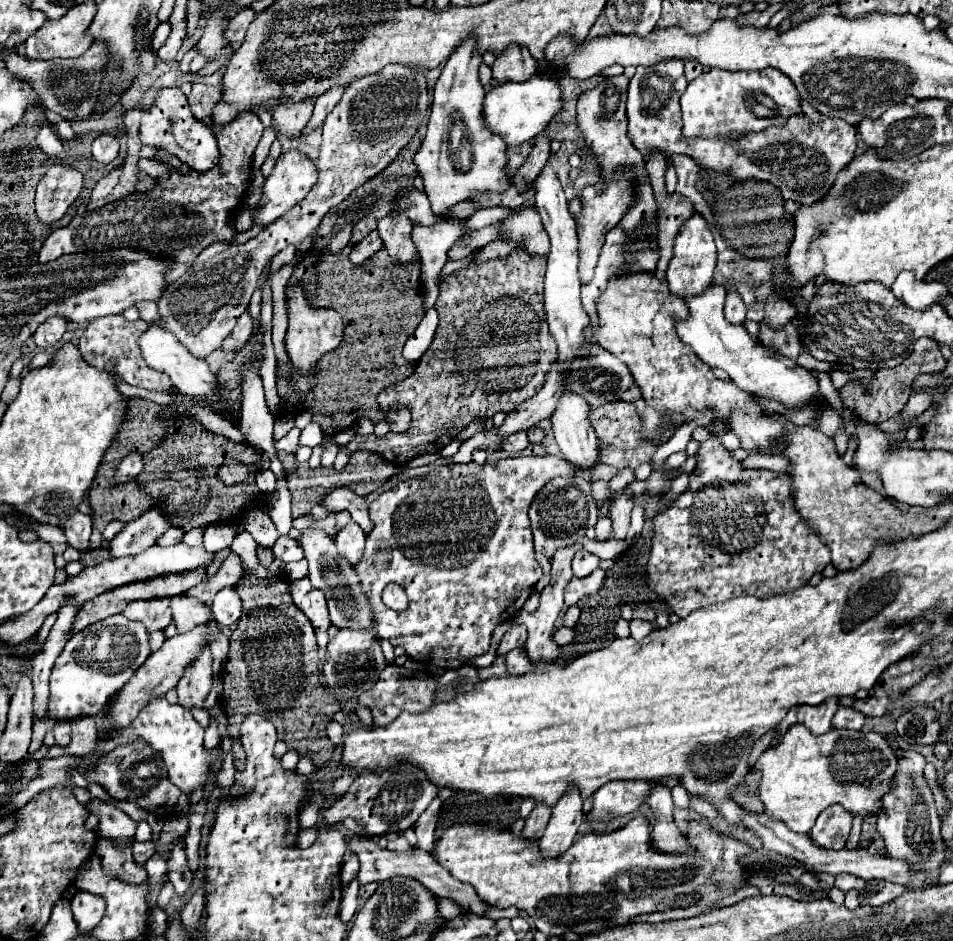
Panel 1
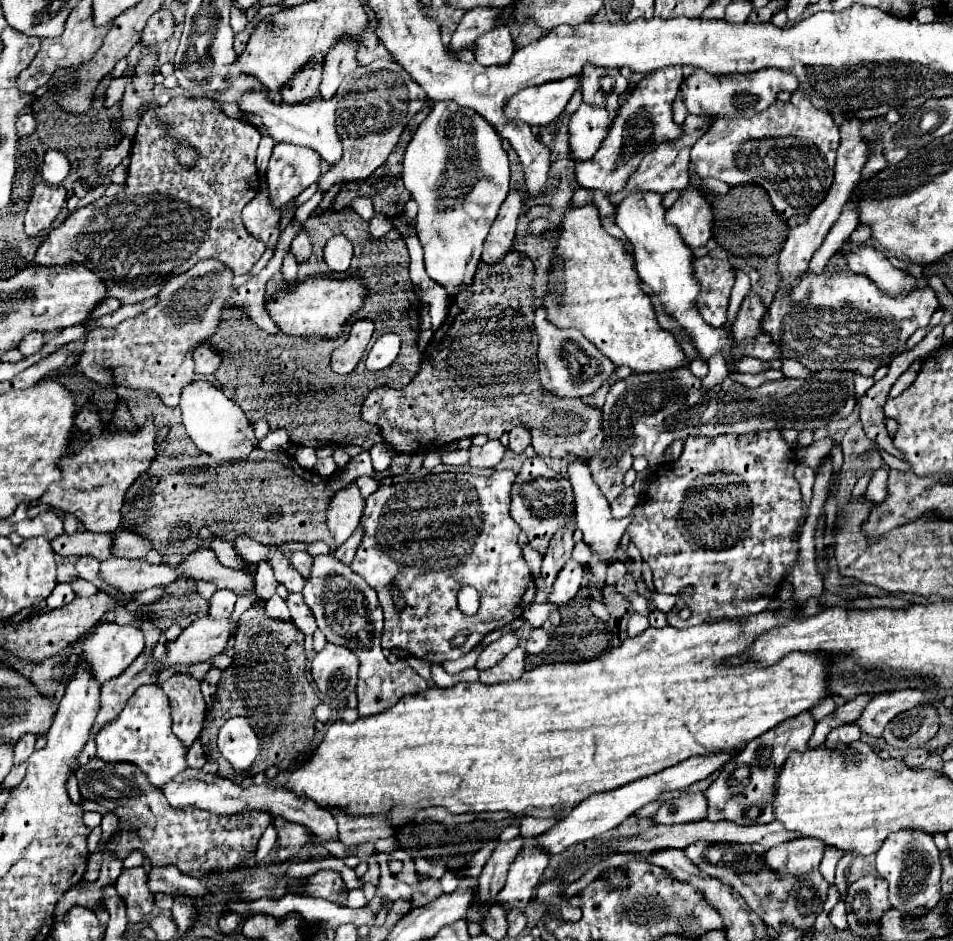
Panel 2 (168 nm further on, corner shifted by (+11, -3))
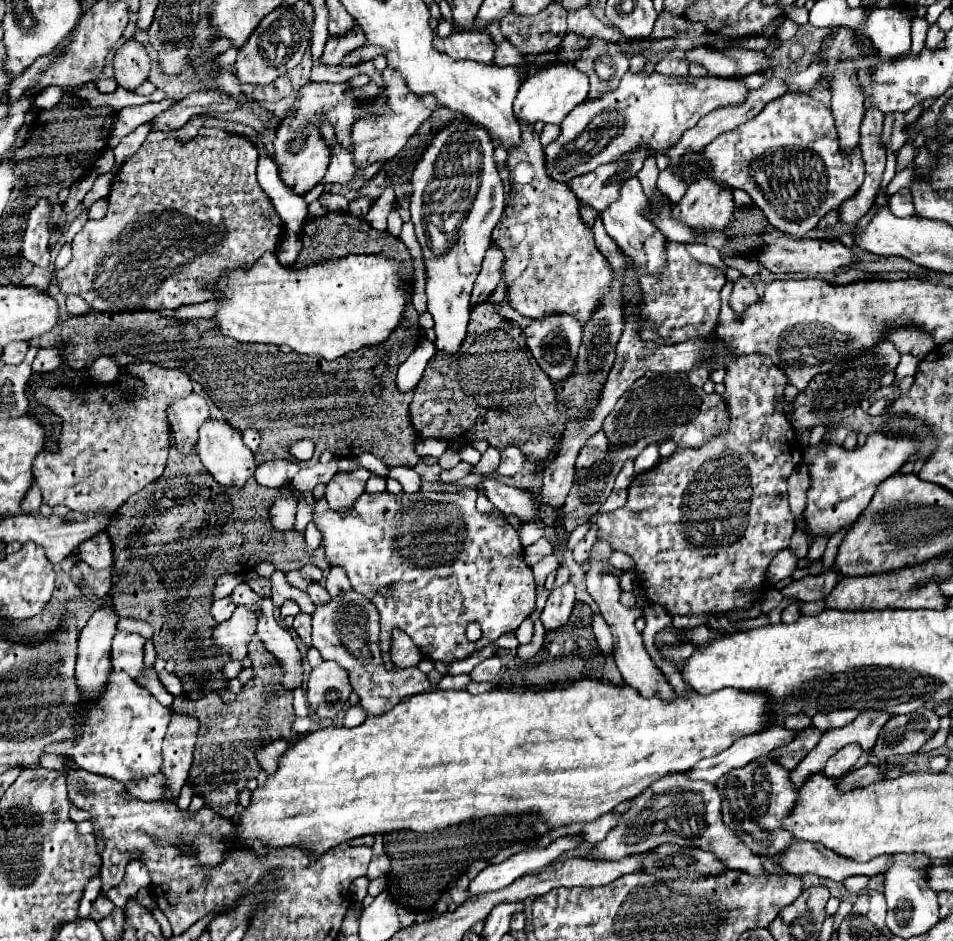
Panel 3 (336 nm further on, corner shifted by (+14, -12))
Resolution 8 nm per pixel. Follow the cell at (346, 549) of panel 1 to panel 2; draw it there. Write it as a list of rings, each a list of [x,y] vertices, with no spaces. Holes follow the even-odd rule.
[[[349,483],[345,489],[337,491],[327,507],[327,527],[335,537],[335,545],[345,543],[351,533],[357,529],[365,499],[359,493],[357,483]]]

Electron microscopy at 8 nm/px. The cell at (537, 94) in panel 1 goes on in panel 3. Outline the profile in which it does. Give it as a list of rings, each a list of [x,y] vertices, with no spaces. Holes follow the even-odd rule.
[[[544,68],[544,72],[536,72],[536,76],[530,76],[522,84],[514,100],[514,116],[524,124],[562,124],[562,120],[586,100],[586,94],[588,78],[576,68]]]

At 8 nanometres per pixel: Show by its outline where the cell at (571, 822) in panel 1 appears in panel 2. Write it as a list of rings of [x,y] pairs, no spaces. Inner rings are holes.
[[[533,837],[525,839],[523,851],[517,855],[511,871],[507,875],[505,887],[497,895],[497,903],[507,909],[525,909],[533,889],[541,881],[541,873],[549,863],[549,855],[541,847],[533,847]]]

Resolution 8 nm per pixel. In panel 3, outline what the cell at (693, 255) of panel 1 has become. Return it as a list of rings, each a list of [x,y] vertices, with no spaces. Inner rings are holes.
[[[702,176],[692,182],[684,198],[672,208],[672,220],[696,234],[724,230],[734,212],[732,190]]]

